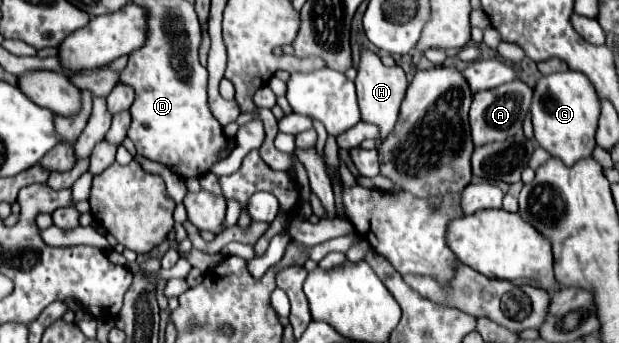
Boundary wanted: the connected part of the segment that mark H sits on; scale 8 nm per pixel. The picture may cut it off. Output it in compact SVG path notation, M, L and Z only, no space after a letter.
M363 51L355 85L357 85L361 121L379 127L379 137L377 137L377 147L379 147L383 143L383 139L387 139L387 135L395 129L395 123L399 119L399 107L401 107L401 103L405 99L405 91L407 91L405 71L397 65L395 67L385 67L375 53Z

